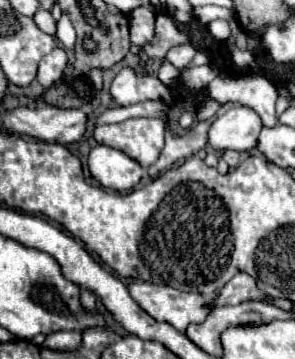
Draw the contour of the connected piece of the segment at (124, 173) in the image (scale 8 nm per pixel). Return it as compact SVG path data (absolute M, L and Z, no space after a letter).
M98 144L88 156L90 174L104 186L118 192L132 190L144 176L144 168L122 150Z

